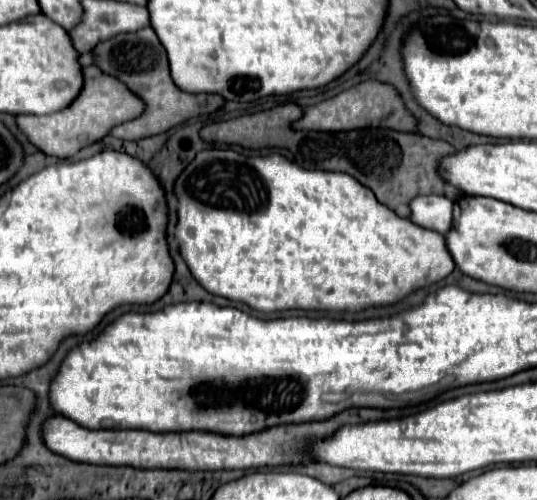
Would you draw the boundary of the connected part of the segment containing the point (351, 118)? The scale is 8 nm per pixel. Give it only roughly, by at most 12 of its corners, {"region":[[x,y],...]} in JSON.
{"region":[[363,81],[307,107],[303,131],[415,131],[395,87]]}

